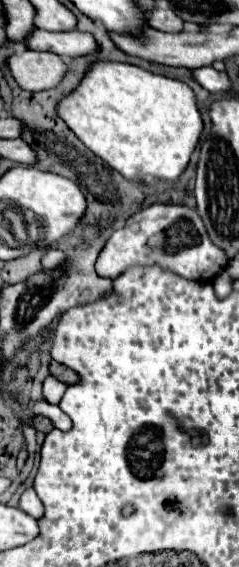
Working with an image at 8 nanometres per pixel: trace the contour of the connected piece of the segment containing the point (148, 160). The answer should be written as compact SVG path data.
M95 62L77 90L59 102L57 112L95 156L105 160L131 182L145 182L147 176L175 182L185 172L203 134L203 118L195 102L195 92L185 82L121 62Z

